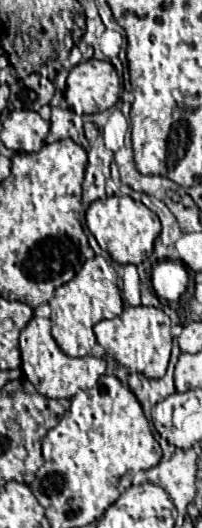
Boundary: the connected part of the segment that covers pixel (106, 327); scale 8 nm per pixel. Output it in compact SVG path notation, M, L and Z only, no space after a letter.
M139 305L125 308L123 314L113 320L101 320L93 330L105 352L129 372L137 372L147 378L161 378L166 373L173 343L169 326L169 316L163 310Z

